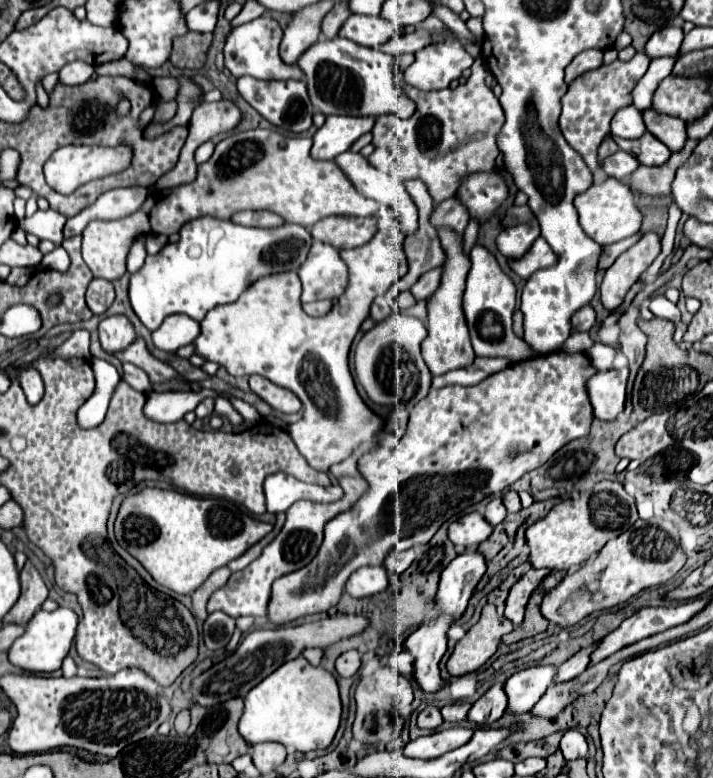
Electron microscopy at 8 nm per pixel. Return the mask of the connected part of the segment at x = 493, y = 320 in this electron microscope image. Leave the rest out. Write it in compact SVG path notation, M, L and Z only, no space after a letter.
M473 246L469 258L471 258L471 270L467 276L463 310L465 310L467 326L471 330L471 344L473 344L475 356L507 356L513 362L535 356L529 350L529 346L521 338L517 338L511 330L511 316L515 310L513 280L499 268L493 254L489 254L483 246Z

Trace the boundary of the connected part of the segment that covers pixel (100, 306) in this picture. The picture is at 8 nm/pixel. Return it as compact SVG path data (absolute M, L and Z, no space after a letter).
M93 278L87 288L87 306L93 314L103 314L115 300L115 292L109 280Z

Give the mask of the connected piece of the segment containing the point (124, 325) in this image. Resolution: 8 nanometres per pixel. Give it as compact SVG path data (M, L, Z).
M107 316L99 324L101 346L111 356L129 348L129 344L133 344L133 338L137 338L137 334L125 316Z

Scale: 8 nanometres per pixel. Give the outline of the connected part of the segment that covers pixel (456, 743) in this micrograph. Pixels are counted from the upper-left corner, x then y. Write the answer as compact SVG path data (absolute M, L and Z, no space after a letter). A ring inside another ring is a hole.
M463 726L437 730L433 734L411 740L403 748L403 754L409 756L409 758L425 758L425 760L429 760L429 758L441 756L441 754L445 754L449 750L455 750L455 748L467 744L471 740L471 736L473 736L473 730L463 728Z

